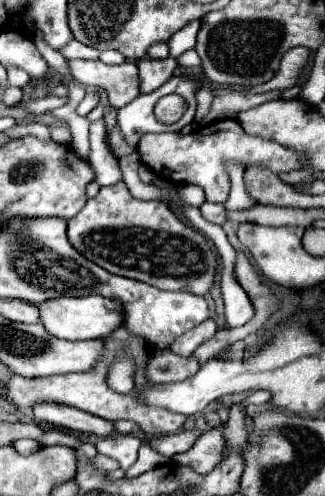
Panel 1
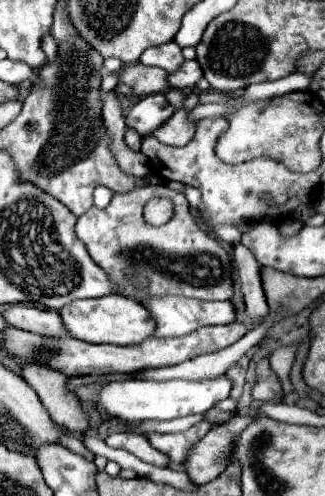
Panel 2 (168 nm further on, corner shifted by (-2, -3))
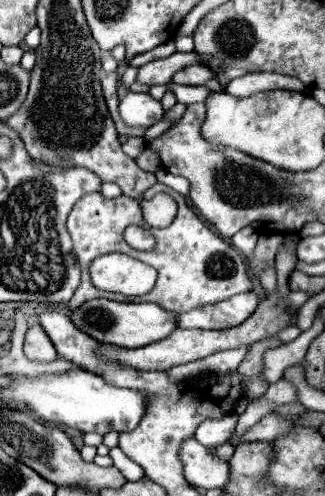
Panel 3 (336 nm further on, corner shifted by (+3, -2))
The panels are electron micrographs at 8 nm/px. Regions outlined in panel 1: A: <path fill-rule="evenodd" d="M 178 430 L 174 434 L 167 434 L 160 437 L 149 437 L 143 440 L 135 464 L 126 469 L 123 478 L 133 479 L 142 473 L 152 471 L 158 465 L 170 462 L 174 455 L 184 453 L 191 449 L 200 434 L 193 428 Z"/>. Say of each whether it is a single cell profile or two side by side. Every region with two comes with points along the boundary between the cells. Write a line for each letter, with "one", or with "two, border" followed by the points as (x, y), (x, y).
A: two, border (147, 441), (152, 448), (169, 460)

